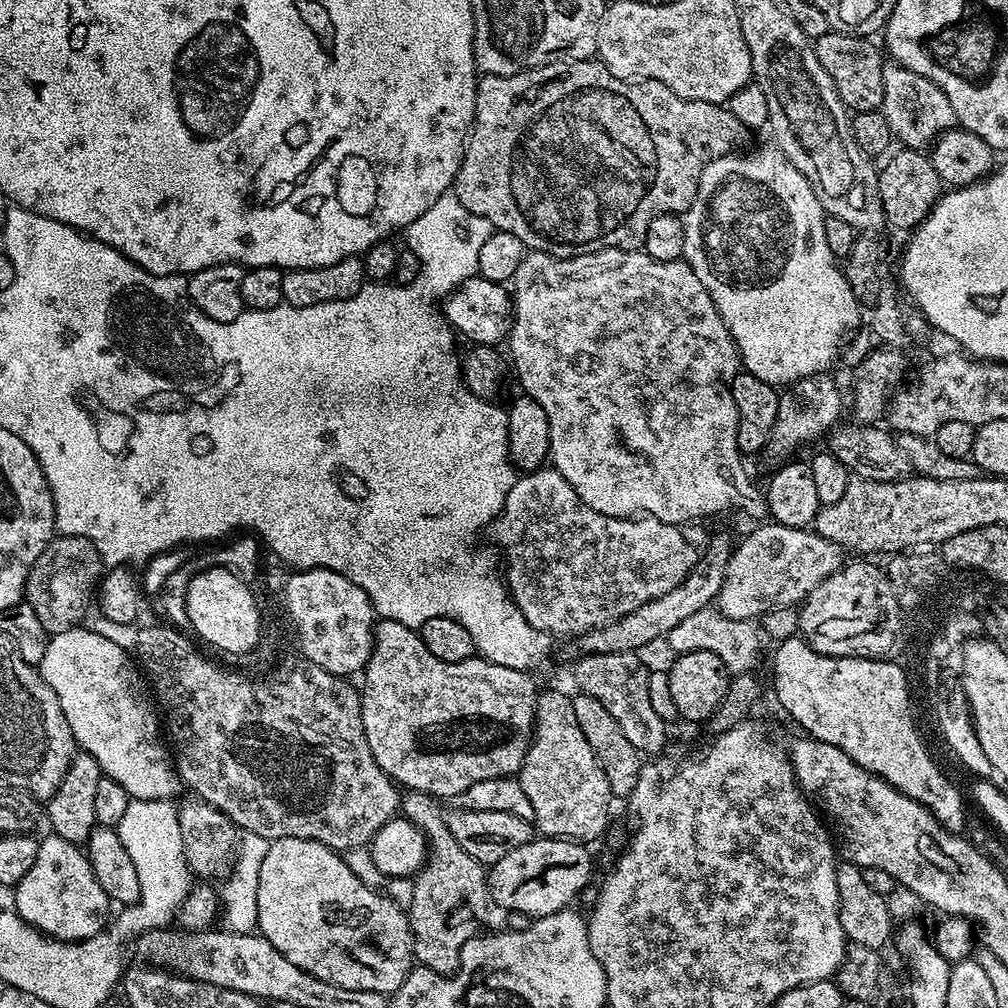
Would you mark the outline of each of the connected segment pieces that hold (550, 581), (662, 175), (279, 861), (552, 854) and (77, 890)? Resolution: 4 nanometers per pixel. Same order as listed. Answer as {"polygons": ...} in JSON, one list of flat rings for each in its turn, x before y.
{"polygons":[[[551,466,541,467,535,472,529,472,516,479,510,494,506,494,506,502,502,506,502,510,490,525,491,532,493,542,504,551,504,560,508,563,506,587,517,610,524,615,526,622,530,622,530,626,534,626,534,630,547,632,553,638,559,638,559,636,575,638,582,632,588,632,592,628,600,628,604,624,622,619,626,614,638,610,638,606,642,606,654,598,662,598,662,594,670,594,670,590,674,590,674,586,678,586,688,577,698,559,698,550,686,542,677,525,655,520,652,516,625,518,623,516,607,516,598,510,590,510,590,506,586,506,586,502,582,502,582,498,578,498,578,494,574,494,574,486,570,486,570,482,566,482,566,478,562,478,562,474]],[[592,58,565,63,560,70,560,76,552,76,553,69,545,66,535,69,531,74,522,70,513,76,484,74,477,79,476,116,472,120,472,130,468,133,468,143,464,146,464,157,454,185,454,194,458,202,462,202,462,206,466,206,470,214,478,214,478,218,486,218,491,222,493,229,514,234,524,243,525,249,545,252,557,256,559,260,601,252,607,248,617,248,627,252,643,249,646,242,646,226,650,226,652,219,658,214,667,212,677,214,687,212,698,190,700,175,705,166,719,156,735,153,746,136,745,128,738,122,738,118,734,118,734,114,730,114,730,110,724,104,687,100,674,94,670,86,657,80,629,82,622,78,614,78,614,74,610,74,610,70,604,64]],[[282,838,269,843,258,878,256,922,259,935,265,936,274,950,286,954,294,966,346,990,394,993,414,967,412,931,408,929,405,909,362,883,341,853,306,838]],[[537,838,526,846,510,848,505,856,497,856,487,869,488,895,491,903,504,908,505,913,521,912,530,917,549,916,555,912,563,912,568,904,588,884,592,876,592,856,584,849,585,845,577,839]],[[51,834,45,836,40,840,34,866,30,866,26,878,22,878,22,882,14,888,14,911,27,924,55,940,91,940,105,931,107,925,104,923,108,920,110,901,106,890,98,886,98,878,94,878,87,855,77,845]]]}

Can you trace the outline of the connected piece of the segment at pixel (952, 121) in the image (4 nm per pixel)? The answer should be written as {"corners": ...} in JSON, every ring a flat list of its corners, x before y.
{"corners":[[895,62,885,63,882,70,882,86,884,101,879,111,883,112,886,122,890,122,890,130,897,141,901,140,904,148,923,149,931,145,941,132,957,127,954,106,950,106,950,98,930,78,922,74,914,74,914,70,906,70]]}

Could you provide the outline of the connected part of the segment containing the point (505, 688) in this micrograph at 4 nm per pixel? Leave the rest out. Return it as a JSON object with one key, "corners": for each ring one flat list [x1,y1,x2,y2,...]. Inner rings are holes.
{"corners":[[377,619,372,634,372,653,365,666,362,679,364,688,360,692,360,709,362,710,362,726,366,734,366,742,370,746,370,754,374,754,374,762,397,785,414,792,425,792,437,798,444,796,463,797,464,791,474,782,486,782,486,778,499,776,515,777,523,765,523,760,532,745,533,729,536,726,536,700,538,687,532,681,533,677,527,672,510,670,510,666,498,666,494,662,483,658,473,658,466,662,442,662,442,658,434,658,430,650,426,650,426,642,422,642,419,631,402,626,402,622]]}

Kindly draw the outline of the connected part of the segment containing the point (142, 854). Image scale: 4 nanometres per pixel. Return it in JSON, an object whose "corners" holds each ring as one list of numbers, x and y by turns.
{"corners":[[132,798,126,807,126,814,115,827,122,838,122,846,126,846,130,859,134,861,134,870,138,870,140,899,127,909,128,920,136,930,168,928,168,920,172,922,177,919,177,913,194,884,193,873,184,860,177,809,172,800]]}

